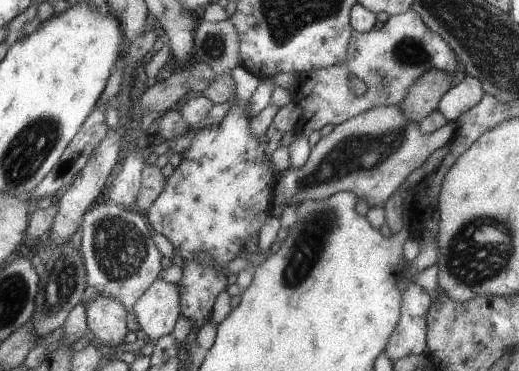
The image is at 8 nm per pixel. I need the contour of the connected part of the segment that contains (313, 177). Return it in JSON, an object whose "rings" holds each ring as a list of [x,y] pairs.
{"rings":[[[397,105],[368,109],[350,117],[318,139],[300,168],[281,172],[278,188],[274,187],[273,212],[278,213],[289,204],[297,207],[307,200],[319,201],[343,190],[364,199],[368,208],[382,206],[414,169],[422,165],[436,149],[452,141],[455,127],[451,120],[445,121],[433,133],[419,133],[417,123],[407,121],[399,113]]]}

